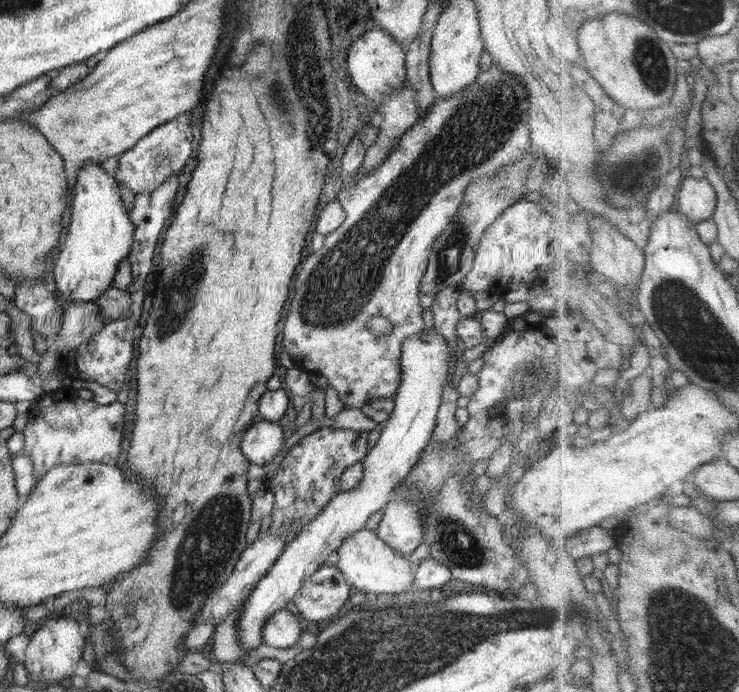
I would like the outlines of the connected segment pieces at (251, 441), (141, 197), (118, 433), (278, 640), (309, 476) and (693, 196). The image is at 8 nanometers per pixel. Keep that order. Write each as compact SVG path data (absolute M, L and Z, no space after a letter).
M255 420L245 430L239 445L250 462L265 467L272 462L282 442L283 431L278 422Z
M179 171L170 175L164 184L155 188L152 192L139 192L135 195L134 205L128 211L128 216L132 221L132 228L134 228L134 243L127 257L132 267L132 284L126 293L132 294L138 290L143 290L146 278L152 272L152 265L154 264L152 258L154 258L156 246L160 242L162 230L166 226L166 221L170 219L172 208L174 208L174 198L176 198L176 190L178 190L178 176L180 173Z
M76 387L60 388L46 392L33 402L28 423L23 429L25 447L23 454L33 462L33 477L37 483L57 464L102 463L116 465L120 458L120 442L124 432L126 405L116 401L100 405L94 399L78 396Z
M291 607L278 610L266 621L263 628L263 644L274 648L294 647L303 633L300 620Z
M330 426L301 438L285 454L276 473L265 480L265 486L274 495L274 507L271 512L272 534L283 532L289 543L304 528L307 522L319 515L330 503L334 495L341 491L339 478L353 464L361 462L366 456L368 433Z
M687 176L679 192L678 204L684 216L696 227L704 220L715 218L719 207L717 188L706 176L694 178Z

